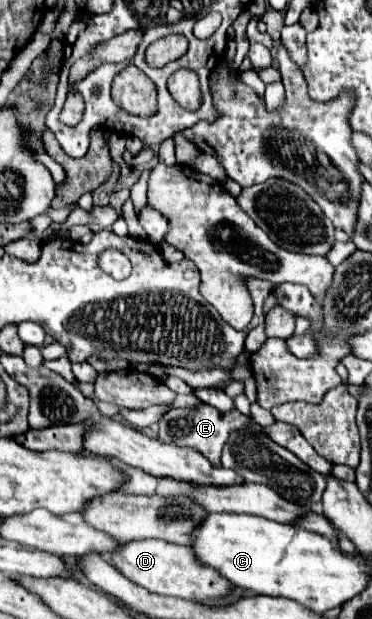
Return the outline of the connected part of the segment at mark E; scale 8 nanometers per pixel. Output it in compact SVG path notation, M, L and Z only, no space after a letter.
M201 404L197 408L173 408L159 420L159 440L165 444L195 448L211 462L211 466L221 468L221 450L229 434L249 424L251 424L251 418L241 414L237 408L233 408L231 412L219 412L209 404Z

